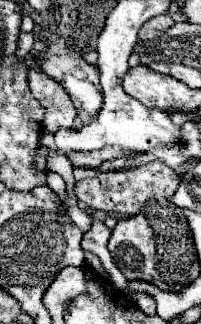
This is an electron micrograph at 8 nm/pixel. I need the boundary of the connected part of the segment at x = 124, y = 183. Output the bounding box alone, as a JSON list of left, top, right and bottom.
[75,160,181,216]

